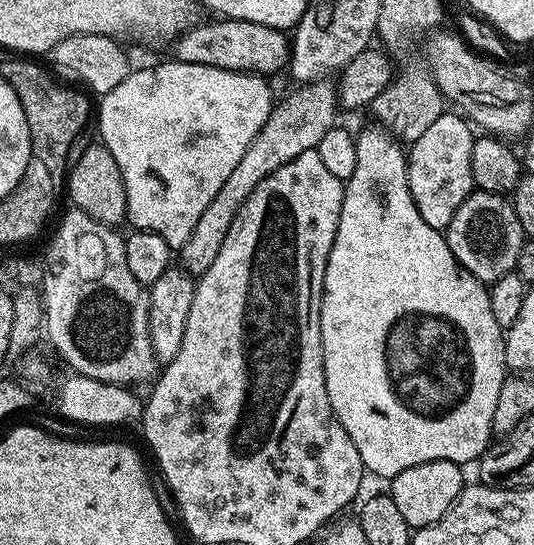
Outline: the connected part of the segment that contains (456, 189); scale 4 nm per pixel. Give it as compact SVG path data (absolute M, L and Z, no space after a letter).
M447 110L435 118L435 123L416 142L408 145L411 198L419 214L423 214L423 222L427 222L427 226L442 230L448 228L451 218L455 218L455 210L459 210L459 206L463 206L466 198L474 192L471 174L474 139L475 132L468 119L456 111Z

